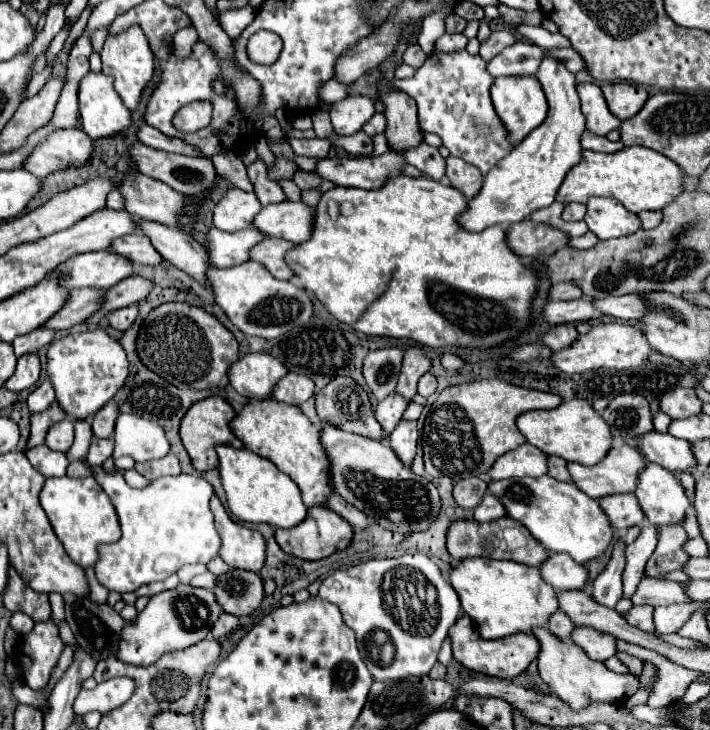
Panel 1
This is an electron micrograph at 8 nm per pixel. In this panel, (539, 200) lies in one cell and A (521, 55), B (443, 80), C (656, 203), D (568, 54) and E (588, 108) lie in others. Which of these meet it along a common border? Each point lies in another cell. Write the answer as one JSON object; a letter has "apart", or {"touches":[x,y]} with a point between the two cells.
{"A":{"touches":[539,65]},"B":{"touches":[499,161]},"C":{"touches":[567,172]},"D":{"touches":[562,62]},"E":{"touches":[580,107]}}

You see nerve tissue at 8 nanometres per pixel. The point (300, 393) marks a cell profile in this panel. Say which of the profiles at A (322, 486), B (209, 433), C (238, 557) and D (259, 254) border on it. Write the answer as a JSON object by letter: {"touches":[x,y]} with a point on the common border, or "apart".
{"A":{"touches":[285,402]},"B":"apart","C":"apart","D":"apart"}

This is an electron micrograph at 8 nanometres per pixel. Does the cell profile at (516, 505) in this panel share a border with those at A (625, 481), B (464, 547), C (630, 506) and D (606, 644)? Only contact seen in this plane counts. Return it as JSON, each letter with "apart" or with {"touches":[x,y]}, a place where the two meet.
{"A":{"touches":[583,491]},"B":{"touches":[528,531]},"C":{"touches":[605,515]},"D":"apart"}

